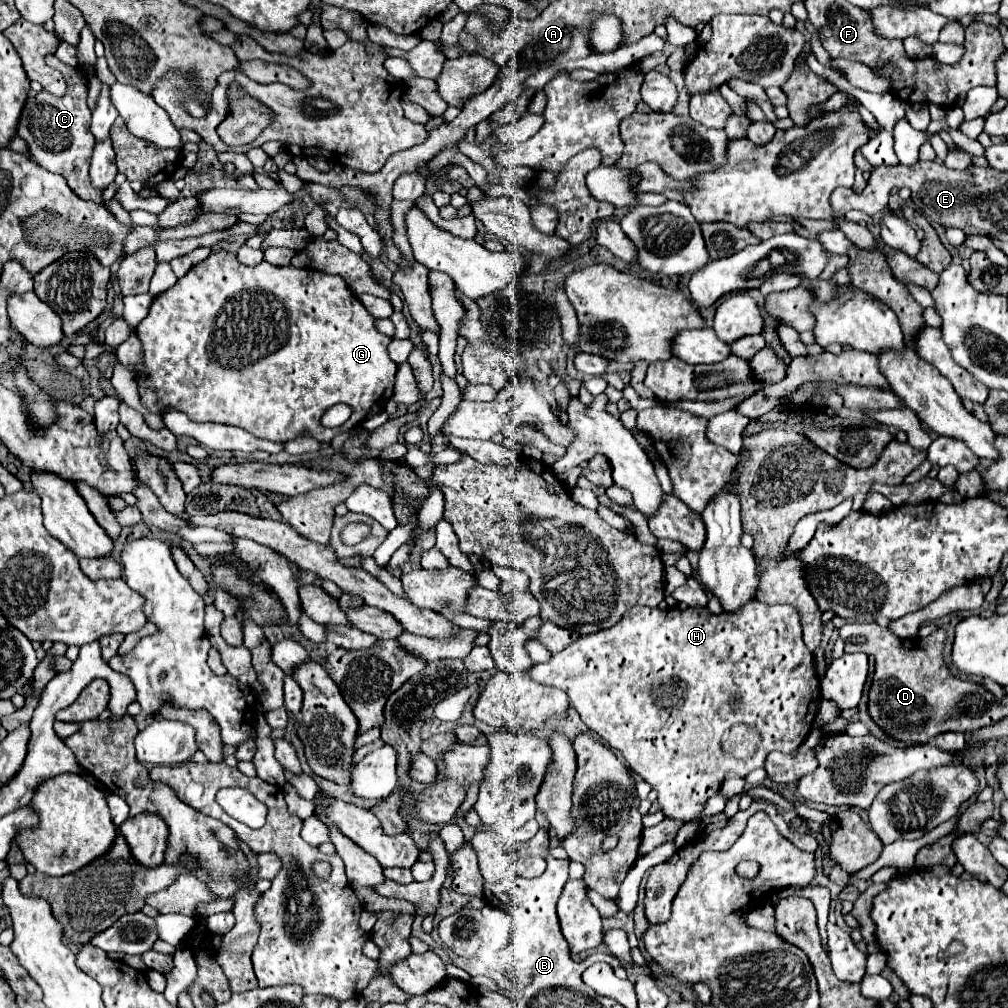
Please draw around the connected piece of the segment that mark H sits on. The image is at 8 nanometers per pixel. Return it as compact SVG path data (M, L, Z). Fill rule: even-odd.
M757 599L737 615L711 615L705 607L667 611L633 607L615 627L579 637L555 653L551 661L531 665L525 675L535 683L565 691L581 721L609 747L621 751L629 767L657 791L661 811L681 821L701 817L709 797L719 793L729 773L745 777L765 765L769 751L795 751L811 733L821 703L813 653L801 639L797 611L789 605L765 605ZM735 723L751 725L761 733L757 753L743 761L725 757L721 751L723 735Z

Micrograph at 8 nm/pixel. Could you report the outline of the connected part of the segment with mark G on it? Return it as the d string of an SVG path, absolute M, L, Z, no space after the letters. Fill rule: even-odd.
M225 249L213 251L205 261L197 263L185 277L181 277L171 289L167 289L165 293L155 297L155 301L149 309L149 315L137 327L137 337L143 343L145 365L147 365L147 381L139 387L141 401L147 409L151 409L153 413L159 413L159 407L157 407L157 401L159 401L161 405L169 405L169 407L183 411L191 421L211 421L211 423L237 425L255 437L271 439L275 443L287 443L299 435L309 435L309 437L317 439L319 443L331 443L335 435L339 435L343 431L351 431L353 427L361 425L365 419L383 413L385 403L393 395L393 381L395 381L397 365L387 353L387 345L391 343L391 337L377 331L375 317L361 305L359 299L353 297L353 293L349 291L347 283L341 277L327 275L327 273L317 271L317 269L297 269L293 265L277 267L277 265L271 265L267 261L261 261L261 263L249 267L249 265L239 263L237 255L231 251L225 251ZM335 403L351 405L353 415L349 417L349 421L345 425L335 427L335 429L327 429L321 425L321 417Z

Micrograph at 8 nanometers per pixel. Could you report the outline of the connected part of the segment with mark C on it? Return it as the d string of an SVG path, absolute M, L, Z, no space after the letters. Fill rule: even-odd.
M47 55L45 61L63 73L63 77L67 81L67 91L63 97L55 97L47 91L37 93L35 101L33 101L33 109L37 111L39 117L35 117L31 113L31 109L25 107L25 111L21 115L21 123L17 125L17 135L21 139L25 139L27 149L29 149L29 157L37 165L41 165L43 169L63 175L77 197L81 197L85 201L103 203L101 201L103 191L93 189L93 185L89 183L89 161L91 161L91 153L93 153L95 143L93 143L93 135L89 131L91 111L85 103L87 101L87 79L83 77L79 67L65 65L55 55ZM25 121L29 121L29 123L25 125Z

